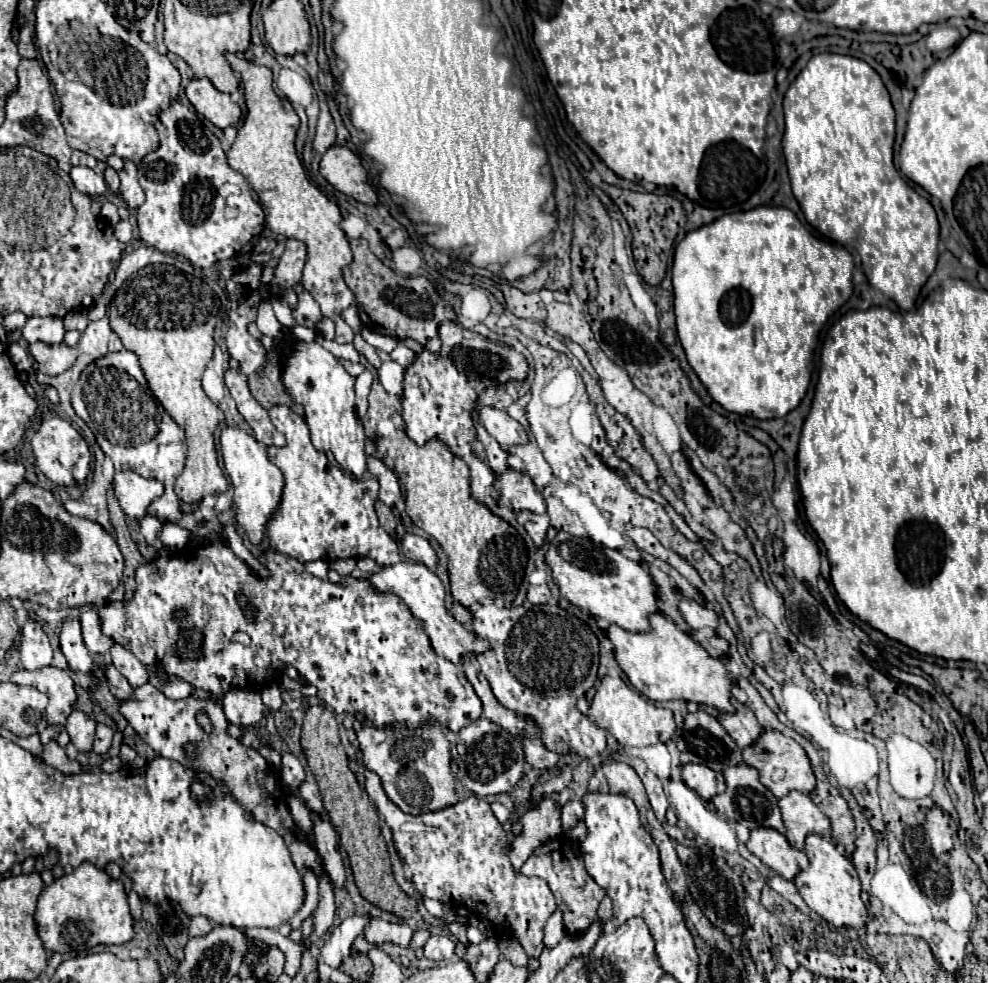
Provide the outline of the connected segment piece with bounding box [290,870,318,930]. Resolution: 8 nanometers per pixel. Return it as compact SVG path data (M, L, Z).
M304 870L306 874L302 876L302 882L304 882L304 904L302 908L292 916L290 920L290 926L292 930L298 930L302 926L302 922L314 912L314 908L318 906L318 878L312 870Z

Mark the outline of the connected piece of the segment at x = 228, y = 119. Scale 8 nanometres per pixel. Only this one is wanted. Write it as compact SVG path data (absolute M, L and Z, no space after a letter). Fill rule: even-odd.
M194 78L186 86L186 96L198 114L206 116L214 126L226 128L240 120L240 106L228 94L218 92L208 78Z

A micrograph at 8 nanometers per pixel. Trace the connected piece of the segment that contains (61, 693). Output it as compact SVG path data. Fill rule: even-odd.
M46 666L36 672L18 670L10 676L10 682L12 684L30 684L48 696L46 716L48 716L50 724L64 724L66 716L70 714L70 710L76 702L72 678L64 670L54 668L54 666Z

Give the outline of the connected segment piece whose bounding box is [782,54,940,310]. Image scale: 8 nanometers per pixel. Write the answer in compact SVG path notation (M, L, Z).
M818 54L810 58L806 68L790 84L782 106L786 118L782 148L792 192L806 222L836 244L846 248L856 244L868 284L894 300L902 310L910 310L920 288L934 272L940 226L932 204L908 186L894 168L894 108L880 76L864 60L840 54Z

